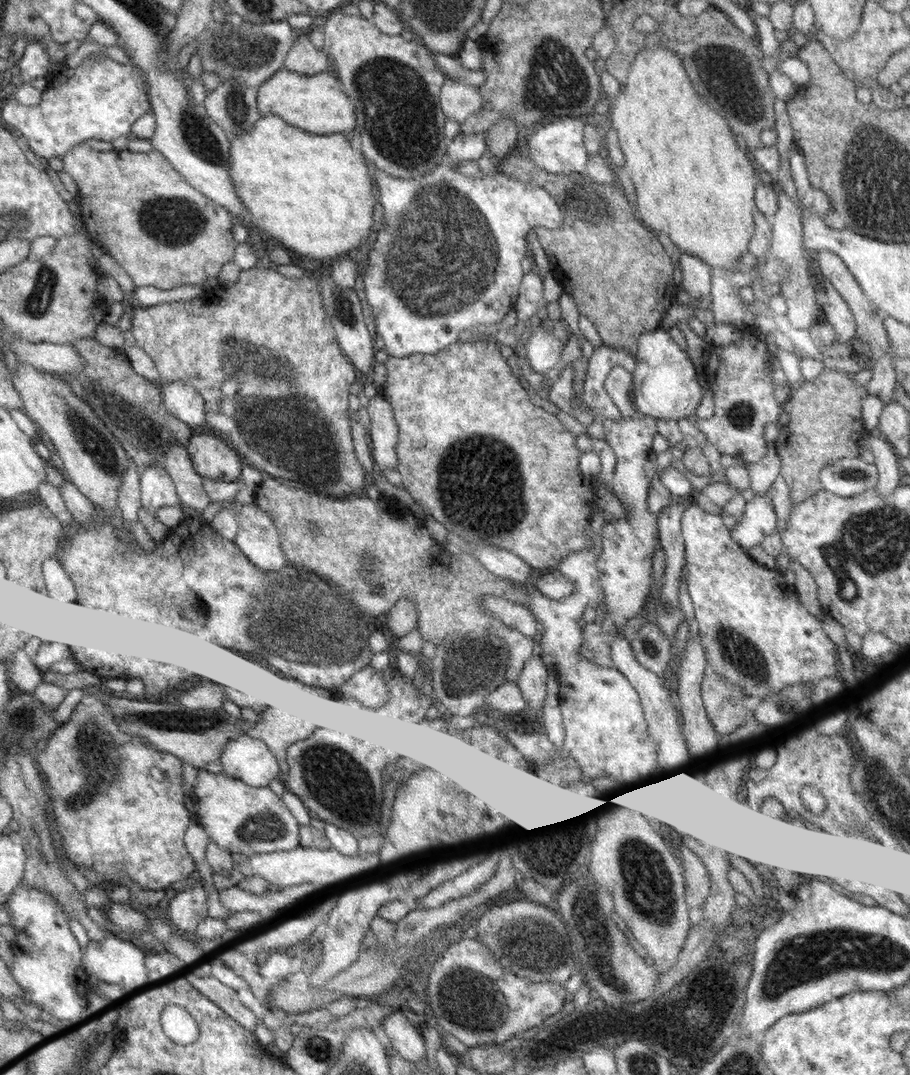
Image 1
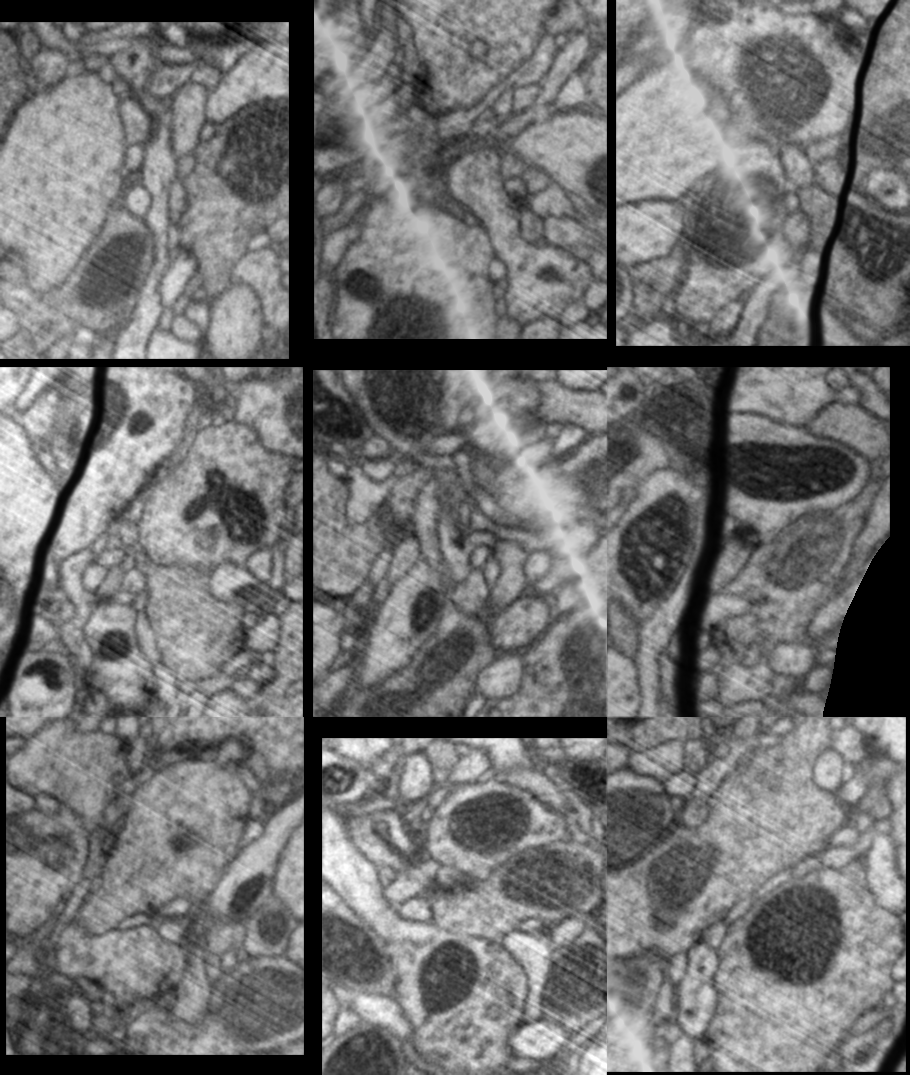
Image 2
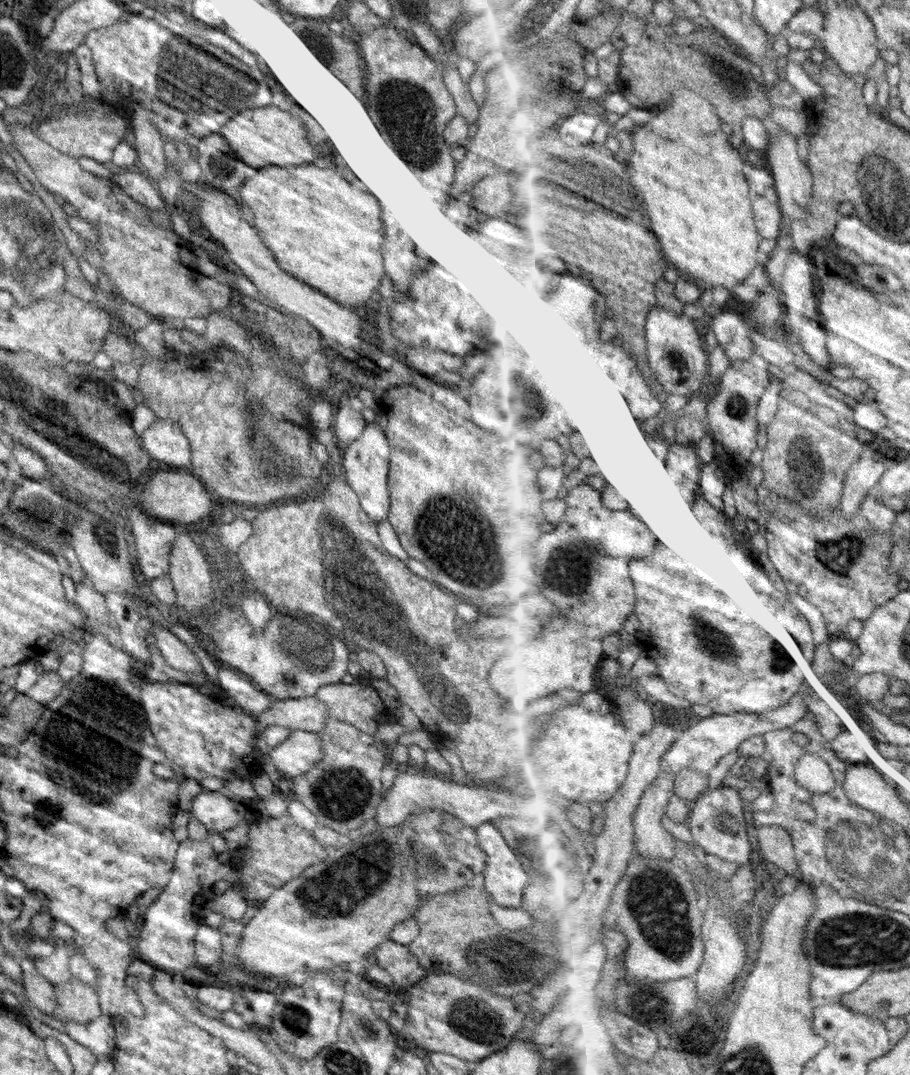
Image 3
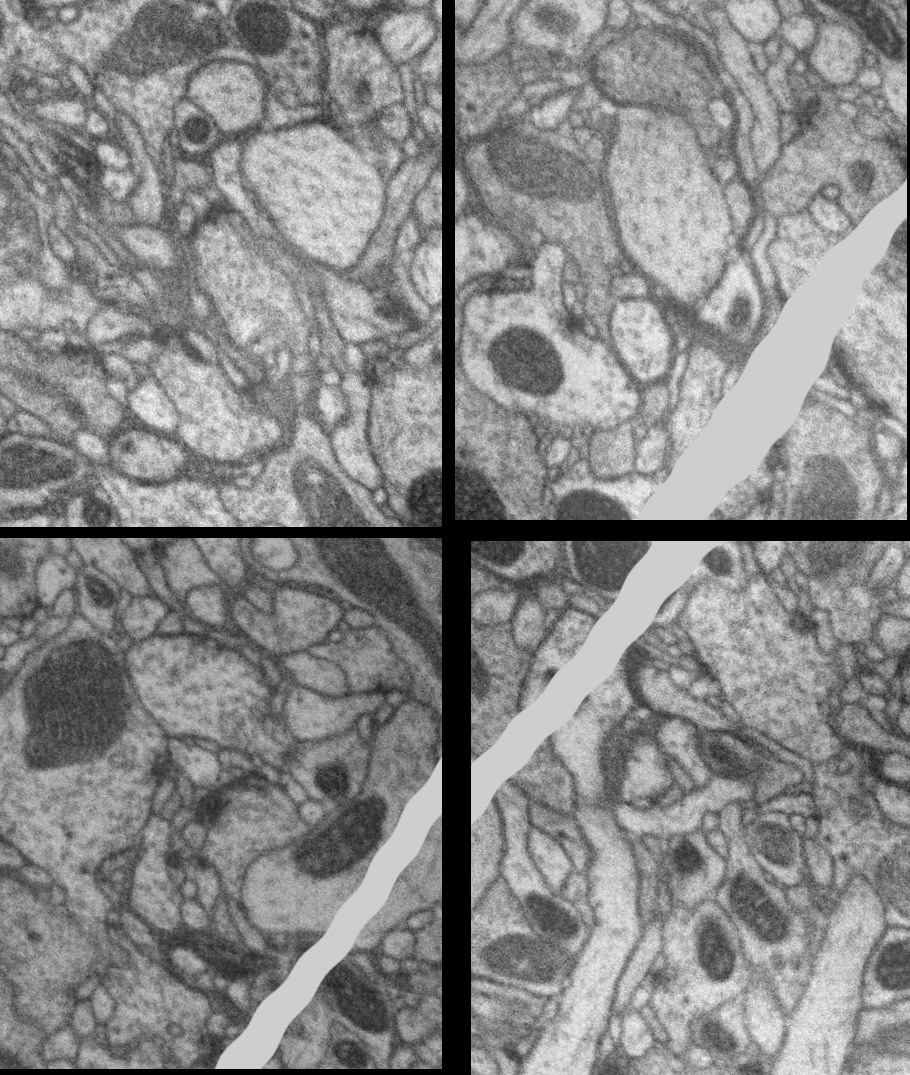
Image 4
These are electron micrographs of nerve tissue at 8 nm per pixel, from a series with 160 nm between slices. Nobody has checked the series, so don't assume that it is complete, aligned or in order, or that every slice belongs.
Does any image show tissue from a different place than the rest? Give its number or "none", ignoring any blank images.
none

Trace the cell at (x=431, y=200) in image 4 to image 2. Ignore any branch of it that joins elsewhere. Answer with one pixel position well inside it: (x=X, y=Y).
(x=829, y=173)

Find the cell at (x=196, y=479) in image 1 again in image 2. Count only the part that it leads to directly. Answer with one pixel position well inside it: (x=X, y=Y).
(x=512, y=555)

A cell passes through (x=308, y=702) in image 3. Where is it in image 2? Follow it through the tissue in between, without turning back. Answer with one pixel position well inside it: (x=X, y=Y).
(x=592, y=409)

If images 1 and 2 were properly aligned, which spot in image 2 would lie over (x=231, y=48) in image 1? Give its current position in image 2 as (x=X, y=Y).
(x=269, y=1003)

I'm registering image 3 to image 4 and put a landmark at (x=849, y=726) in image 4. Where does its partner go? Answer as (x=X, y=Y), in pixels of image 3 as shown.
(x=807, y=698)

